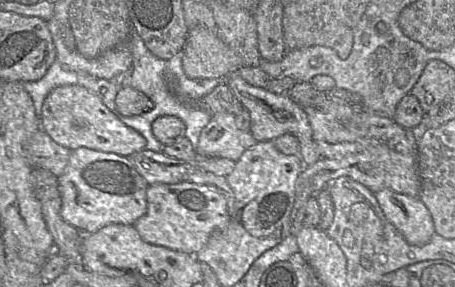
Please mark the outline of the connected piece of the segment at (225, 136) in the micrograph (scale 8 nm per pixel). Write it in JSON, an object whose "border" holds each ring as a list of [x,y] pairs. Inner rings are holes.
{"border":[[[217,113],[210,118],[208,124],[201,131],[196,153],[198,157],[220,157],[236,162],[248,148],[257,143],[258,141],[251,132],[244,132],[237,128],[234,114]]]}

